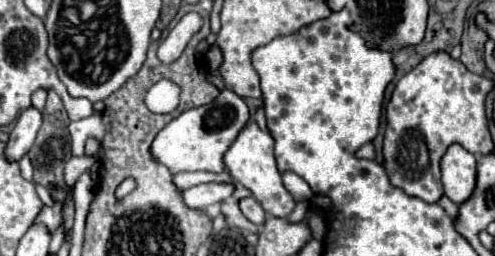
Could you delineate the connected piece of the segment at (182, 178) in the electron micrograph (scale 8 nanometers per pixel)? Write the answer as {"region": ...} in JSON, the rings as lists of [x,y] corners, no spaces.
{"region":[[[197,171],[197,173],[179,173],[173,177],[173,183],[177,185],[177,189],[189,189],[199,183],[235,183],[235,181],[225,171],[219,175]]]}

